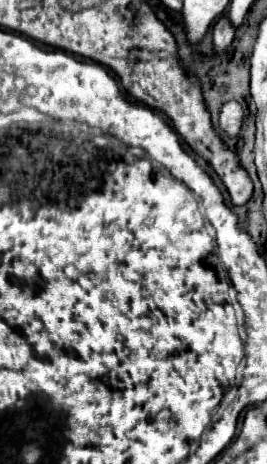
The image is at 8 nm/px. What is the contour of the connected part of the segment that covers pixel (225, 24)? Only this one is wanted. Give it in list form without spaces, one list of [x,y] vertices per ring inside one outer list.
[[[220,17],[220,19],[216,21],[216,25],[214,25],[214,29],[212,29],[216,53],[220,53],[220,51],[224,51],[224,49],[230,47],[230,43],[232,43],[232,39],[234,39],[234,31],[236,31],[236,29],[232,29],[232,21],[230,21],[228,17]]]

